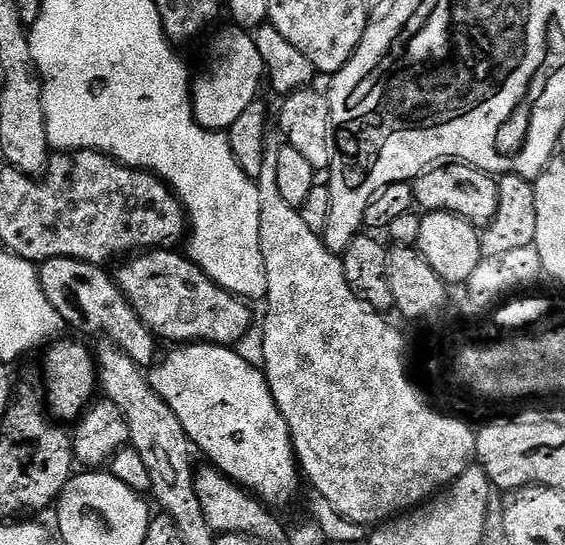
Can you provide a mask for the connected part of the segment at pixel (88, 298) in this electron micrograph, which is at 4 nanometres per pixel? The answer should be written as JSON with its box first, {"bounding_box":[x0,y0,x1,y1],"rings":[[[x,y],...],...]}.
{"bounding_box":[38,258,157,368],"rings":[[[51,258],[39,263],[38,269],[42,292],[46,292],[46,300],[54,304],[54,312],[62,316],[65,324],[69,327],[76,326],[81,318],[86,329],[93,330],[94,333],[100,334],[96,336],[103,336],[107,341],[115,342],[122,348],[122,352],[126,352],[139,366],[148,368],[157,361],[156,335],[140,319],[138,312],[134,312],[115,277],[111,273],[107,274],[104,266],[73,258]]]}

